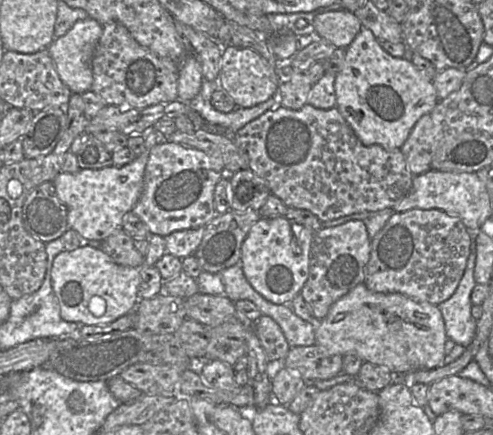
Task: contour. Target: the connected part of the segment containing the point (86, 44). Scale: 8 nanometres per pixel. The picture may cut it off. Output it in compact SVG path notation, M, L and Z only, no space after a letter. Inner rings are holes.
M88 17L77 21L47 48L60 79L72 93L83 94L91 90L92 57L102 32L103 25Z

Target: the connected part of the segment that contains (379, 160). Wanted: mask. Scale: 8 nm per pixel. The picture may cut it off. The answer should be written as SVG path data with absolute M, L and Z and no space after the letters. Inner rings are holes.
M305 104L299 110L277 106L250 121L231 135L253 171L287 207L305 209L321 222L361 212L392 209L411 189L414 175L401 150L385 150L380 145L365 146L343 118L338 108L318 109Z

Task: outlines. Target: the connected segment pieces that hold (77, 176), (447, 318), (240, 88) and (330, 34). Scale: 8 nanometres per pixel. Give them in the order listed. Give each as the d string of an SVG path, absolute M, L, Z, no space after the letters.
M149 128L142 134L144 152L121 167L79 169L74 173L60 172L52 181L58 198L67 211L68 227L88 240L102 241L122 228L123 217L132 211L143 192L144 173L150 150L160 143L159 131Z
M472 232L471 252L461 281L454 294L437 305L442 313L447 338L468 347L476 333L477 321L471 315L471 292L476 285L474 270L476 262L475 236Z
M223 46L218 87L229 95L236 107L250 108L267 101L277 95L280 81L281 76L254 50Z
M343 9L319 14L314 19L314 31L335 48L344 50L361 29L362 24L358 17Z

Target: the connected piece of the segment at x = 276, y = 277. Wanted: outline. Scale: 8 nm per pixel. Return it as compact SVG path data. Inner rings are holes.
M261 216L250 228L241 247L240 265L250 285L274 304L291 305L308 279L315 233L306 226L291 223L286 216Z

